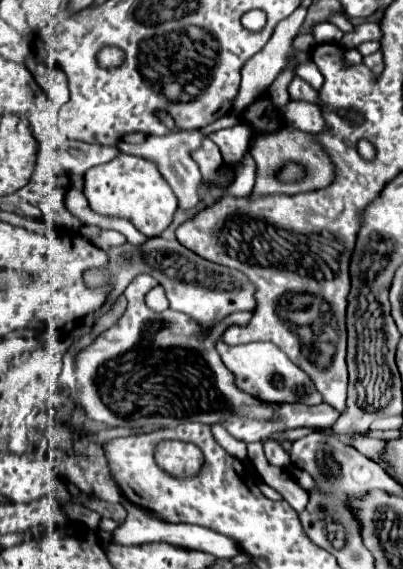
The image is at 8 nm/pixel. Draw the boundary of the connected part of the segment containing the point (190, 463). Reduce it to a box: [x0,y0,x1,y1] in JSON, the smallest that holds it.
[155,440,203,478]

